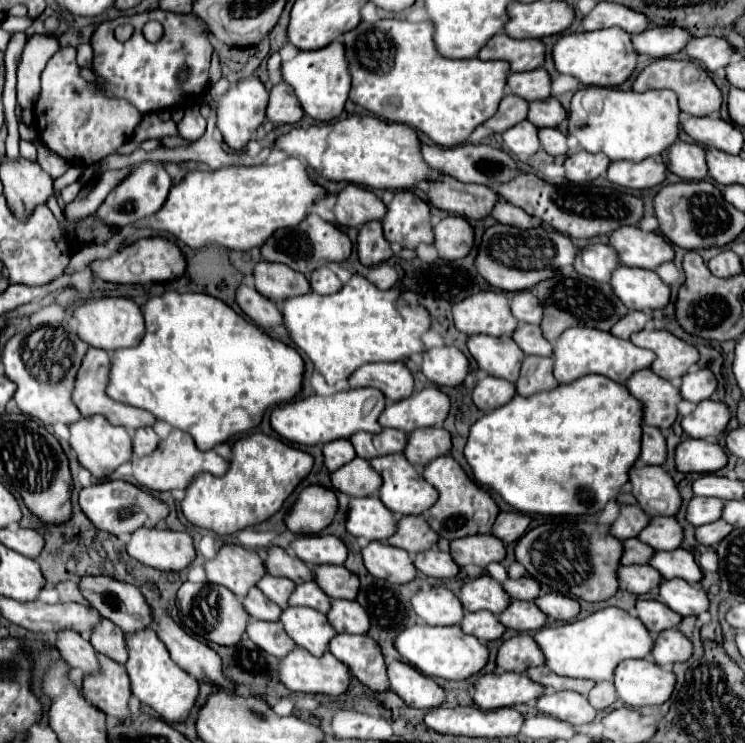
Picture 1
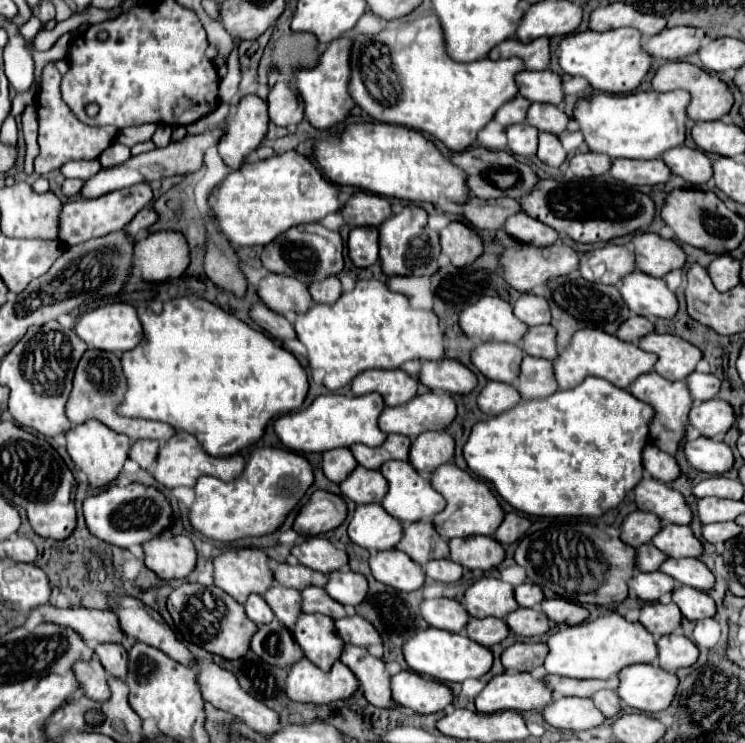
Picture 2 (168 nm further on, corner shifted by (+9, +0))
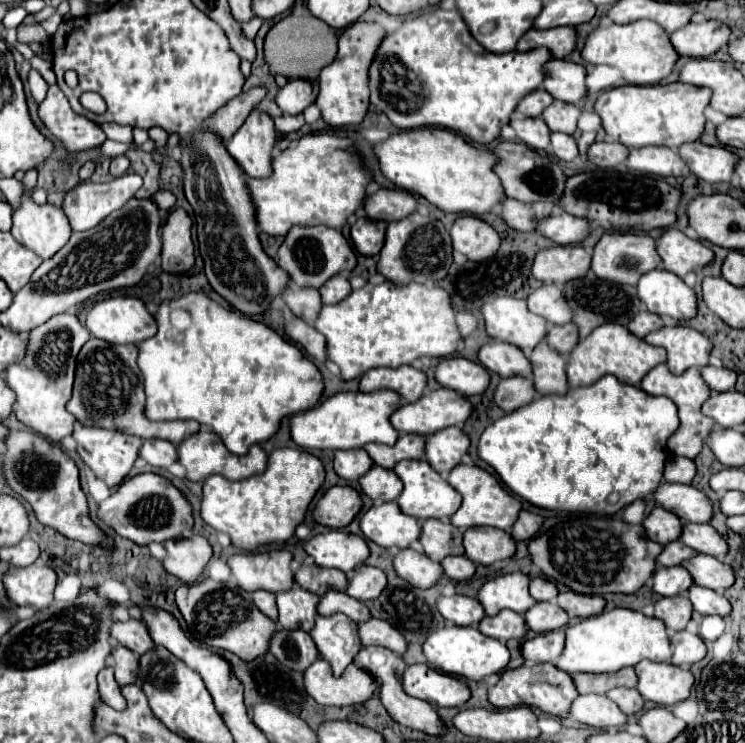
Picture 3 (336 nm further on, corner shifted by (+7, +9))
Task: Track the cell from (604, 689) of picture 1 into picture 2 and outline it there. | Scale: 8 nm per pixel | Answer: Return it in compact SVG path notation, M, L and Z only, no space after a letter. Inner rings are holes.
M597 691L597 695L593 695L591 699L593 699L593 703L597 703L597 707L601 709L601 713L607 719L617 717L621 711L621 699L615 691Z

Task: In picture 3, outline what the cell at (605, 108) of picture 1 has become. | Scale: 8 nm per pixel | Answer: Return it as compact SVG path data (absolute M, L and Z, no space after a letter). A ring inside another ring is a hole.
M673 82L655 86L617 86L599 94L595 102L595 112L601 118L607 140L619 142L627 148L643 146L667 146L679 148L685 142L699 140L705 116L703 110L709 104L711 88Z

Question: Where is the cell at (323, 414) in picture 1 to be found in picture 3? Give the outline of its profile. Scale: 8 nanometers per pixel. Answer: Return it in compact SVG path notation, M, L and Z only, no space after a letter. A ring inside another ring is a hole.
M387 388L373 392L337 392L321 404L289 418L291 438L297 446L307 450L351 450L363 448L369 442L393 446L399 432L391 426L389 414L401 406L401 396Z

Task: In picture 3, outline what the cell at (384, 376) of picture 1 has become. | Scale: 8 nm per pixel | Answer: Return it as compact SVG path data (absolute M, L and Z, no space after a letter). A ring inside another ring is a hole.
M399 366L399 368L371 368L361 376L359 390L371 392L379 388L389 388L397 392L405 402L415 402L425 388L427 376L425 372L413 366Z

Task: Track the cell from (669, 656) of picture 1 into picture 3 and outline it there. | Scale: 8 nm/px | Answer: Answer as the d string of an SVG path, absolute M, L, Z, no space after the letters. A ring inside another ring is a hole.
M687 630L675 632L671 638L671 646L673 646L673 656L671 656L671 664L675 666L691 666L699 660L705 658L705 644L697 634L691 634Z

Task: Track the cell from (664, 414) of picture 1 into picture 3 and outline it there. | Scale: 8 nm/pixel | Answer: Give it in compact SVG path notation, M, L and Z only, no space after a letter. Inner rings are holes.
M659 364L645 374L645 378L641 380L641 390L645 390L647 394L655 394L655 396L659 396L659 394L667 396L677 404L681 424L675 430L675 434L671 434L671 440L667 440L667 450L675 456L687 456L693 460L701 452L701 448L703 448L703 444L715 424L711 418L703 416L699 410L701 404L709 398L709 386L703 382L699 368L689 368L681 376L675 376L669 372L669 368L665 364Z

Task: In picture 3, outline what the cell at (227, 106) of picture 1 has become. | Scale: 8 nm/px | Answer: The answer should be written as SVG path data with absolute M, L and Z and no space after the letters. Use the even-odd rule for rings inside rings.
M255 108L237 134L225 142L227 152L251 178L267 178L271 174L271 150L275 146L275 128L267 112Z

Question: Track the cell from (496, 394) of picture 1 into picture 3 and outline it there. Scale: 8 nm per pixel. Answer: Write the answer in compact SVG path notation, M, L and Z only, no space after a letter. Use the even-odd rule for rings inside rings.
M511 376L511 378L503 378L495 392L493 392L493 400L495 404L505 410L505 412L513 412L519 406L525 406L527 402L531 402L535 398L535 388L531 378L523 378L523 376Z

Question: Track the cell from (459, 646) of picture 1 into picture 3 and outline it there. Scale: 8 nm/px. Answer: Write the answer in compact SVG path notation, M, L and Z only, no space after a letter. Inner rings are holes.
M445 624L443 630L435 630L435 634L427 636L427 642L423 644L423 654L433 668L467 680L483 680L489 674L501 672L509 662L509 650L503 642L483 636L477 628L451 624Z

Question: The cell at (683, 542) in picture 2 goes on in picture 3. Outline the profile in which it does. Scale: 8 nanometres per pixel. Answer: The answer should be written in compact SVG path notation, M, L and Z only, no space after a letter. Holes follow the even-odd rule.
M683 524L681 542L685 542L689 548L709 554L709 556L723 556L727 552L727 542L709 526L709 524Z

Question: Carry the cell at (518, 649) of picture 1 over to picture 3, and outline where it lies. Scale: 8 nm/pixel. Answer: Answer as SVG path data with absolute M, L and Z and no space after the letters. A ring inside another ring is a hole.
M553 630L553 632L537 634L529 640L525 640L521 646L521 654L523 654L525 662L535 662L535 664L555 662L559 658L559 654L563 652L563 644L565 644L565 632Z

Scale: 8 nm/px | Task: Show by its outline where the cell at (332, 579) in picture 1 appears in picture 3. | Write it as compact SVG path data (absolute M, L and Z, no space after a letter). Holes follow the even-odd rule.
M361 564L351 574L347 574L347 588L345 592L357 600L373 600L377 598L387 584L383 570Z

